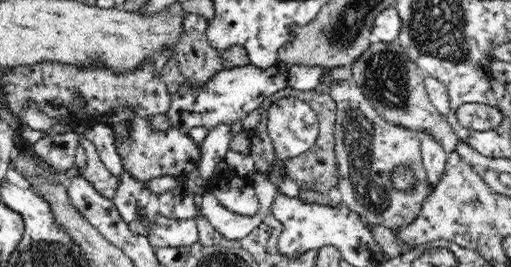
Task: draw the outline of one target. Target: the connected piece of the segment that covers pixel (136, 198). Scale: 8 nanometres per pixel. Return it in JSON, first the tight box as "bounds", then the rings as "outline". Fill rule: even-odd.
{"bounds":[113,170,152,224],"outline":[[[124,170],[113,201],[122,219],[129,224],[138,216],[138,210],[146,206],[151,195],[152,192],[146,187],[146,182],[135,180]]]}

